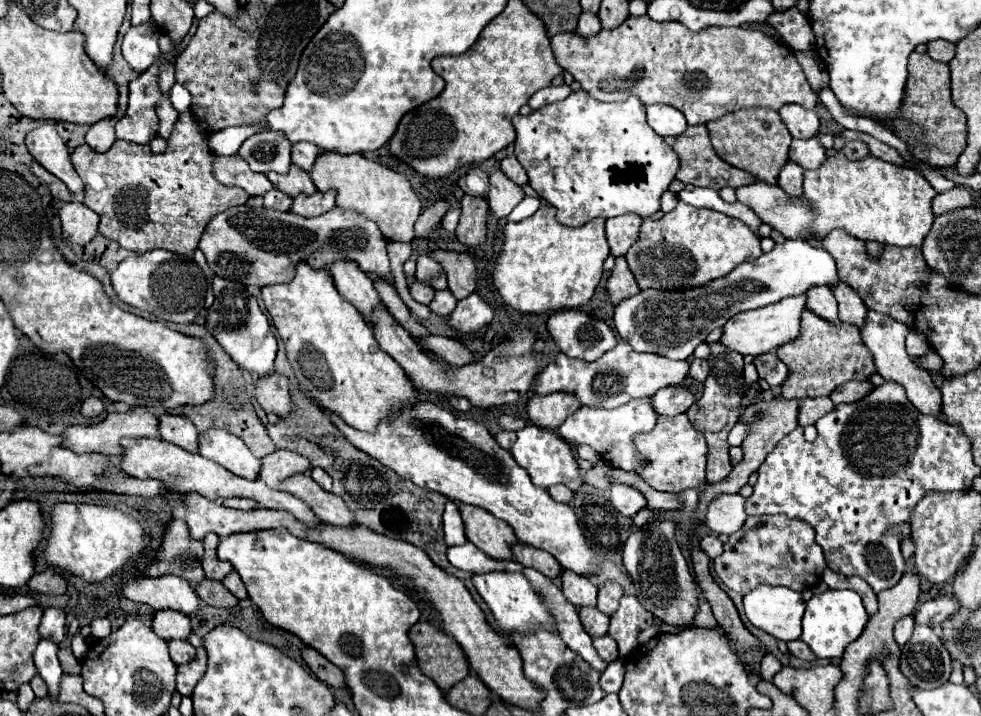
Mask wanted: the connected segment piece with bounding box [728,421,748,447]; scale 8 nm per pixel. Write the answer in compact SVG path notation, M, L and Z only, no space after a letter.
M738 421L738 423L734 425L734 429L730 431L730 435L728 435L728 445L730 445L730 447L732 447L732 445L740 445L746 435L748 435L748 433L746 433L746 427Z

